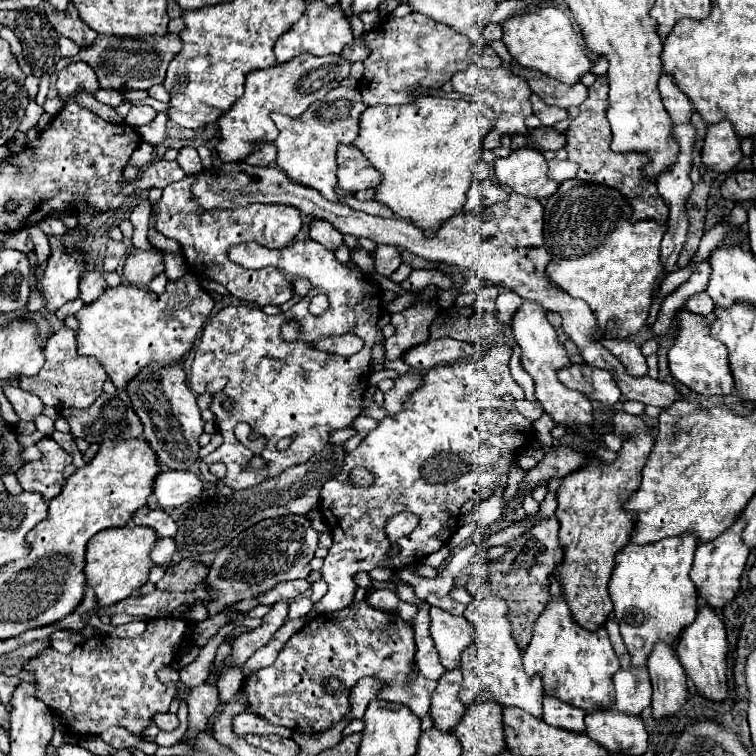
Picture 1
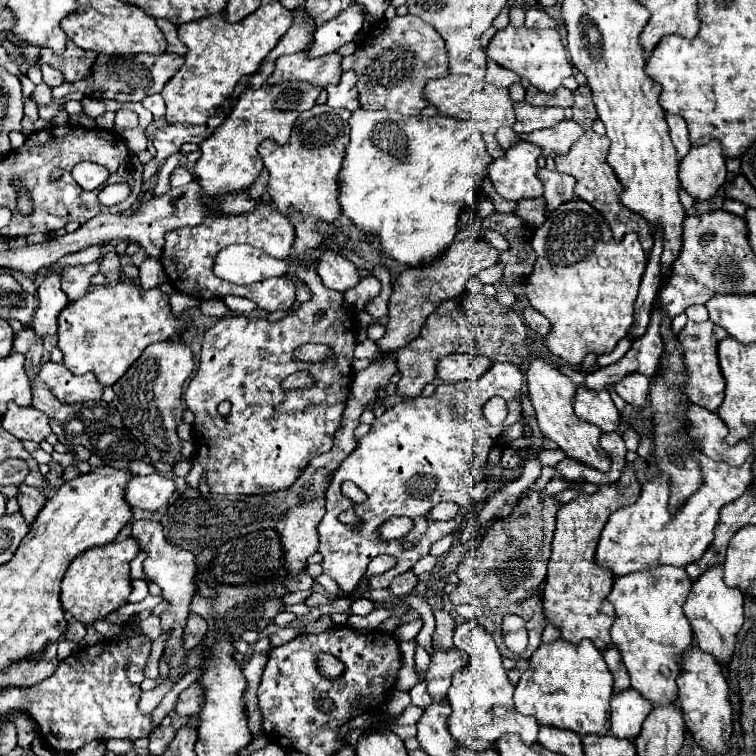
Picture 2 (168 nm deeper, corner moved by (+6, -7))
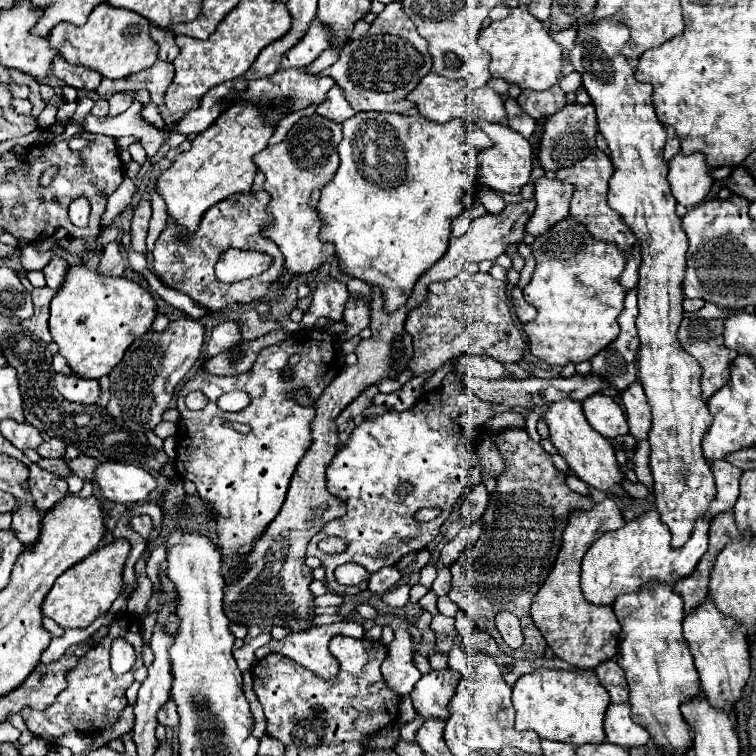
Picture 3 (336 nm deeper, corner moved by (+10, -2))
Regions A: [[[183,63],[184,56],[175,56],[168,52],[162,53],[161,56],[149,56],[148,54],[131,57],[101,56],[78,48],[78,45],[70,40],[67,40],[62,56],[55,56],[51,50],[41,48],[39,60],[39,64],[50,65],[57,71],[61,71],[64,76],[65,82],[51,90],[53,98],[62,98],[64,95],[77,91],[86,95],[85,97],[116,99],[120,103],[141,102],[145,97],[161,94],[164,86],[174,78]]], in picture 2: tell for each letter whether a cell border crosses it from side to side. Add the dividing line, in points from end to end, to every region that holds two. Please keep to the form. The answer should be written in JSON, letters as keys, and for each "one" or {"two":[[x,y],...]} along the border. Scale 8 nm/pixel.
{"A":{"two":[[99,55],[93,62],[92,74],[87,79],[76,80],[72,83],[65,82]]}}

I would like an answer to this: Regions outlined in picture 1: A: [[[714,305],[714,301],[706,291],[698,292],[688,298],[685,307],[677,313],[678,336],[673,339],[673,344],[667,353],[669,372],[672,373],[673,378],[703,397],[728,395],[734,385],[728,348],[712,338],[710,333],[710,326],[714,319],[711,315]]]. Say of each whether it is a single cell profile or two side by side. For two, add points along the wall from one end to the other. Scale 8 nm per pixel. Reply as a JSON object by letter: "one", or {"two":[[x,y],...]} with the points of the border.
{"A":{"two":[[684,308],[694,313],[710,315]]}}

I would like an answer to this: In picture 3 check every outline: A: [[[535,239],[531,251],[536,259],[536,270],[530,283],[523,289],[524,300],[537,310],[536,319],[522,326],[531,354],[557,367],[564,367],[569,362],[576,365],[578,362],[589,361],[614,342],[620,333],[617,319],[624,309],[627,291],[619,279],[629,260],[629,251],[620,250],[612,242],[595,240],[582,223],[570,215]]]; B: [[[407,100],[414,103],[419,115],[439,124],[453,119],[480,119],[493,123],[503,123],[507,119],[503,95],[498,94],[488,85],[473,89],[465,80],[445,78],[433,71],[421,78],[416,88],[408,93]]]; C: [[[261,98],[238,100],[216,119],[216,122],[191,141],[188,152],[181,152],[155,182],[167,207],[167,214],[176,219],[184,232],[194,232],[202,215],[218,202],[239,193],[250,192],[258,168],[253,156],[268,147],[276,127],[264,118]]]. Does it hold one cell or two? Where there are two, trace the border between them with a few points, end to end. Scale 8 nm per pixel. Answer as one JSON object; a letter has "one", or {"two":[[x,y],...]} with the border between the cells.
{"A":"one","B":"one","C":"one"}

